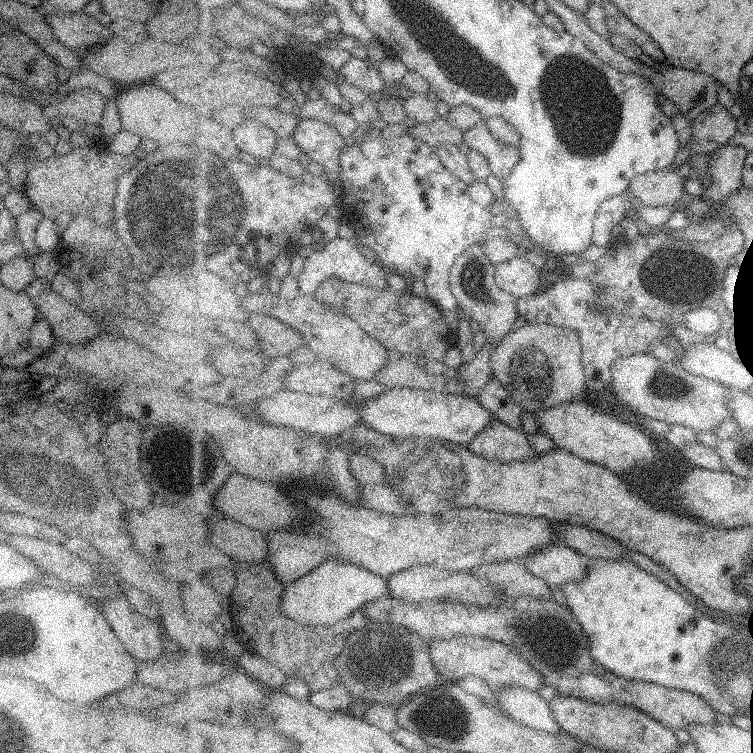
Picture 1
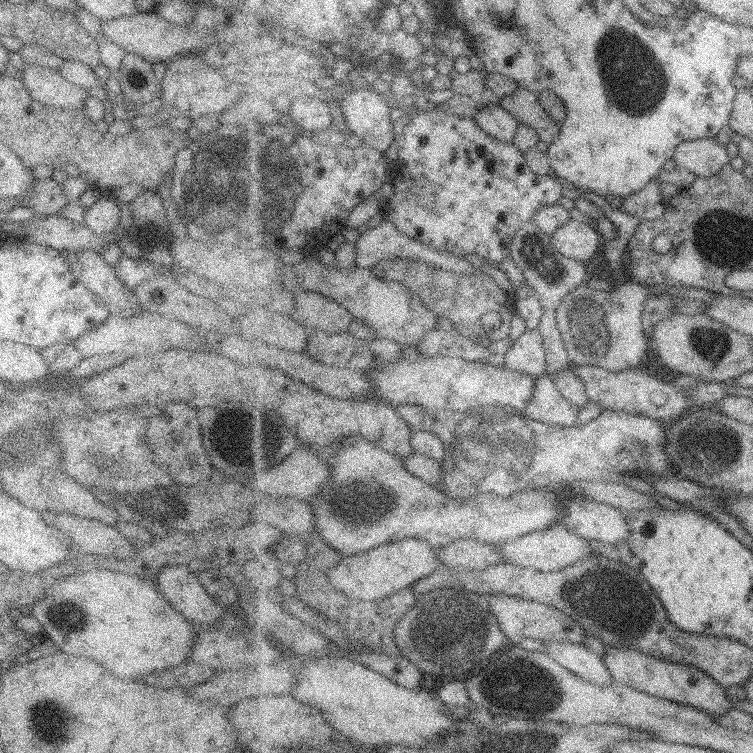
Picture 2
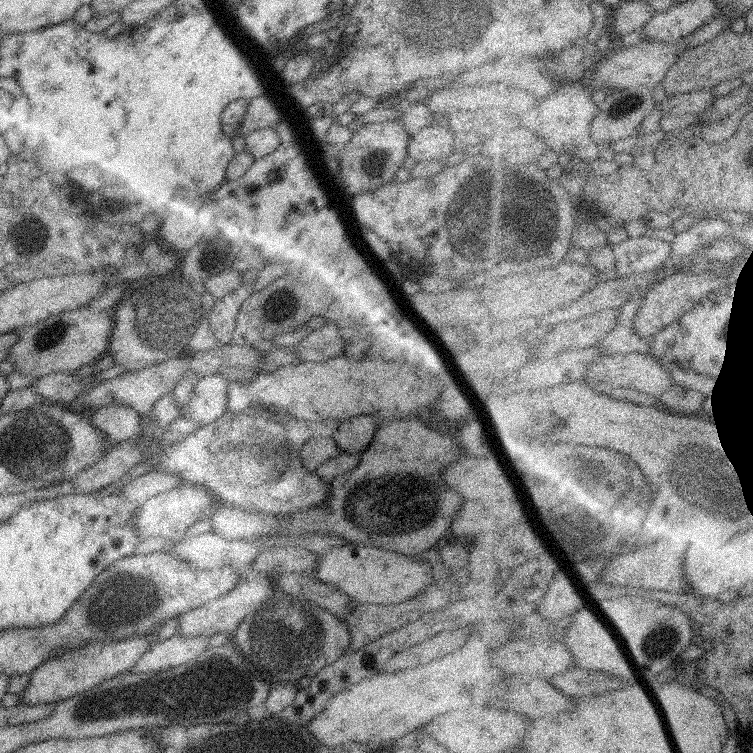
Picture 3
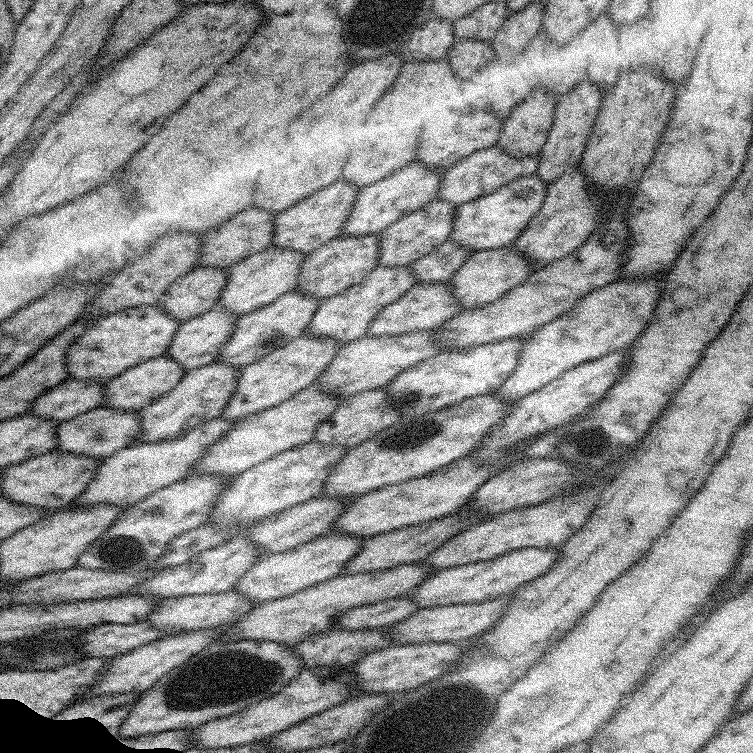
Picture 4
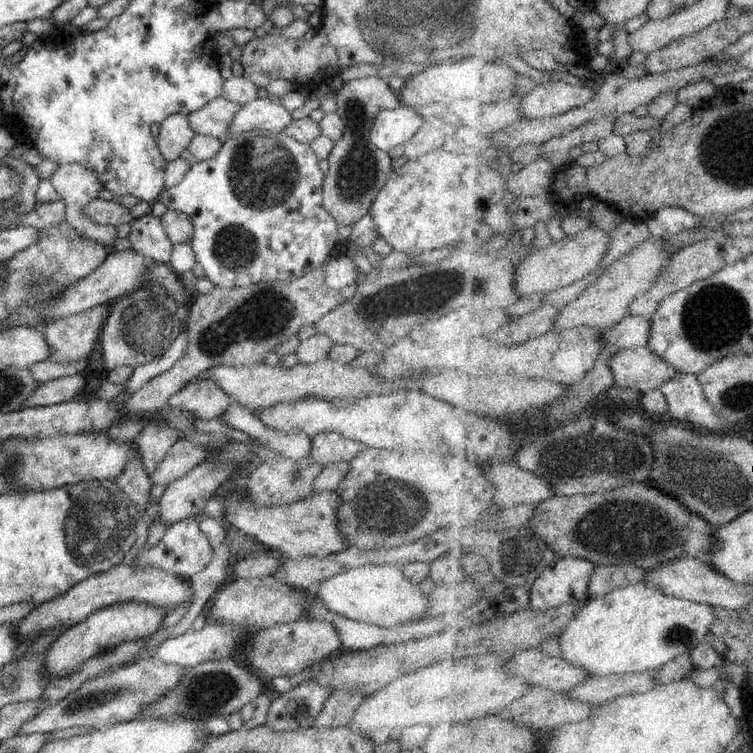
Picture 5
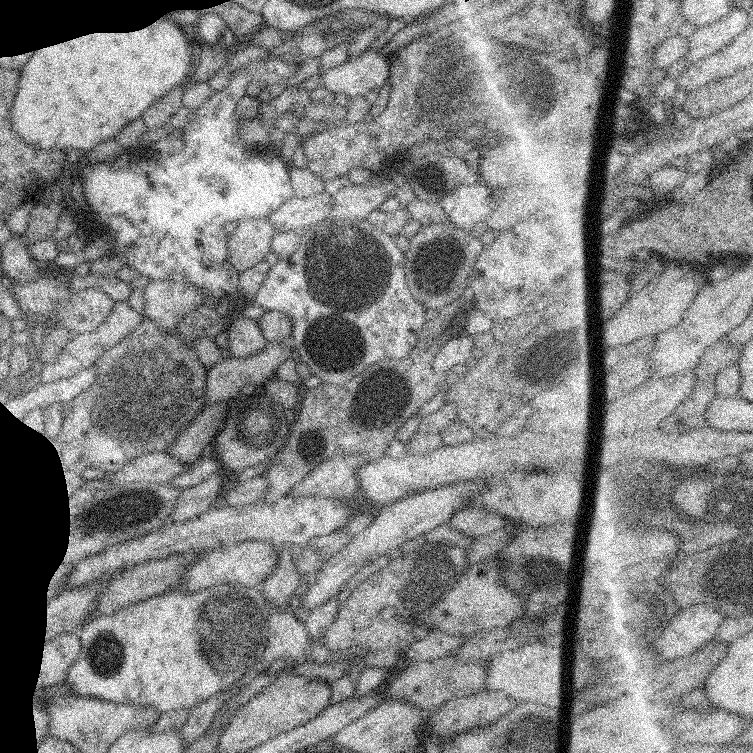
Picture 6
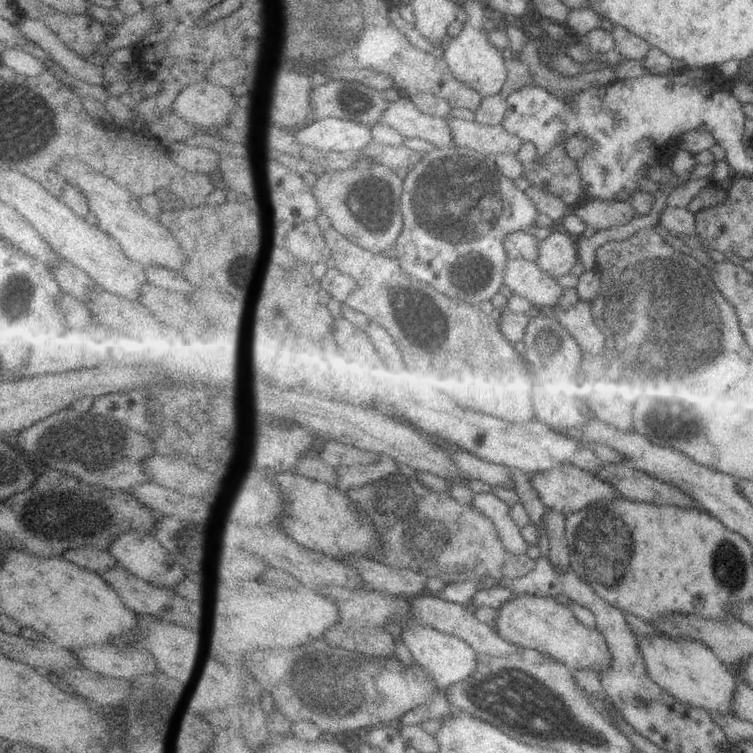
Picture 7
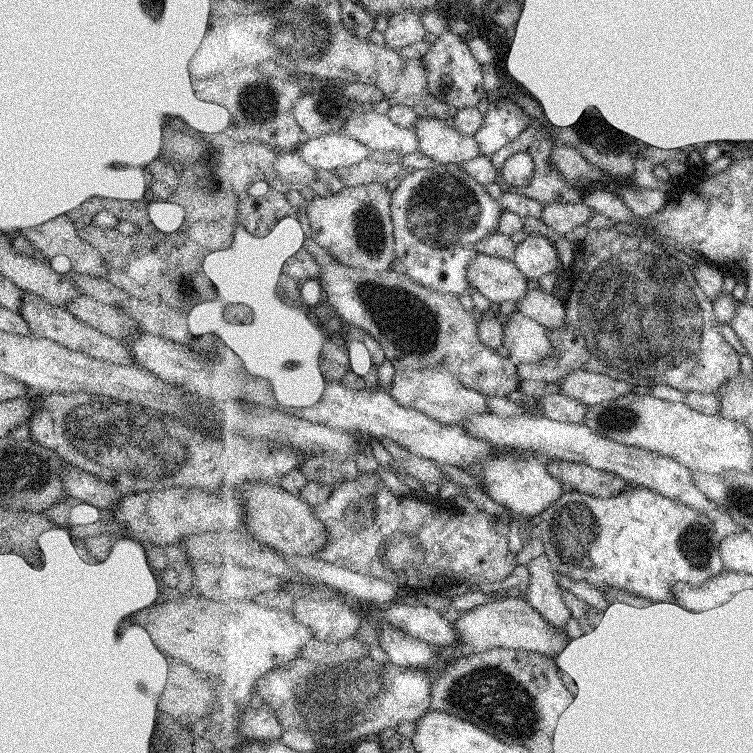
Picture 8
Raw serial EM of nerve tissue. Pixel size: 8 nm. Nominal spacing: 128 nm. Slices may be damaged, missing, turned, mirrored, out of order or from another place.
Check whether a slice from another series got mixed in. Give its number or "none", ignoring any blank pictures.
4

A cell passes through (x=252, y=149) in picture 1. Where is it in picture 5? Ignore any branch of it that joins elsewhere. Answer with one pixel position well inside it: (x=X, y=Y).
(x=388, y=129)

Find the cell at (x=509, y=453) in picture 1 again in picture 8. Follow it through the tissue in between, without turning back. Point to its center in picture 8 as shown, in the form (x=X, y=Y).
(x=439, y=394)

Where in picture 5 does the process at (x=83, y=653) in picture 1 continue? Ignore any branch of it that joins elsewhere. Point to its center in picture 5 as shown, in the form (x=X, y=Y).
(x=635, y=629)

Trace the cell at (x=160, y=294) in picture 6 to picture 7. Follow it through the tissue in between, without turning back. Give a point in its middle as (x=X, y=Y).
(x=601, y=214)

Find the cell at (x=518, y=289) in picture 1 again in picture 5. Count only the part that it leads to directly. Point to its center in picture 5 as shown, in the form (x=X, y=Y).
(x=146, y=238)

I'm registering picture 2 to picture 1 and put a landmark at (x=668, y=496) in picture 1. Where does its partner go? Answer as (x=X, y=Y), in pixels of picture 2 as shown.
(x=730, y=458)

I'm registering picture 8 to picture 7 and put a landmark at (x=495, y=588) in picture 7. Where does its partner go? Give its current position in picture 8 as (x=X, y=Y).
(x=474, y=594)

